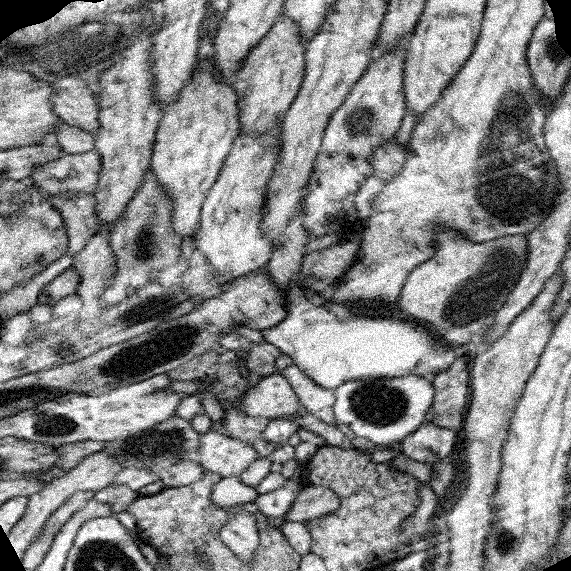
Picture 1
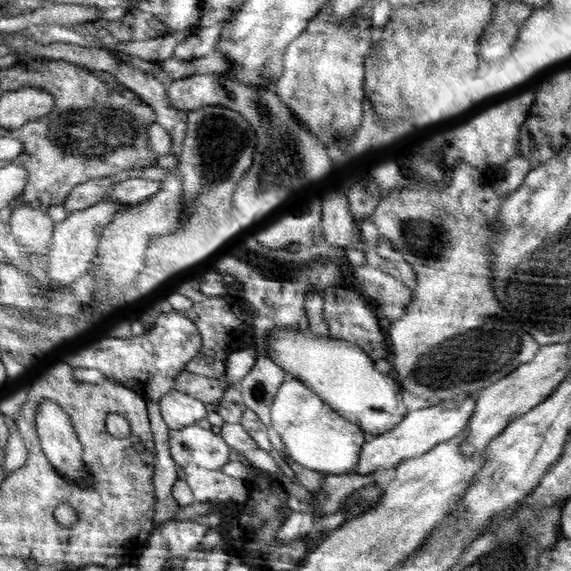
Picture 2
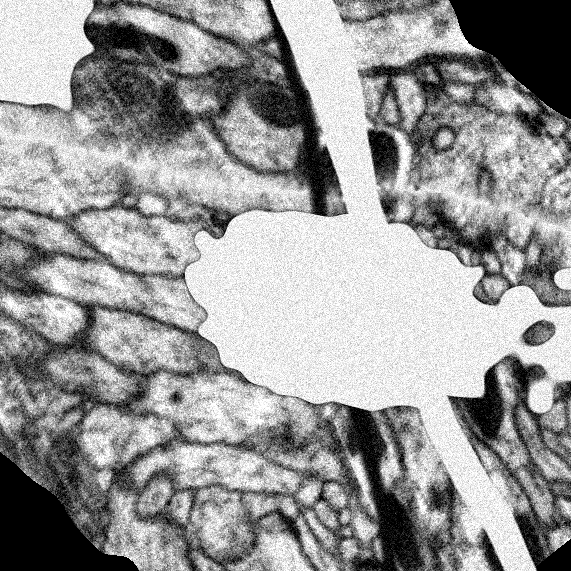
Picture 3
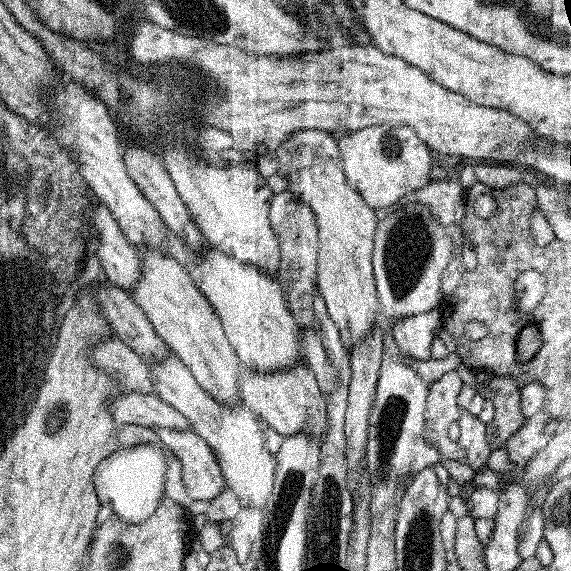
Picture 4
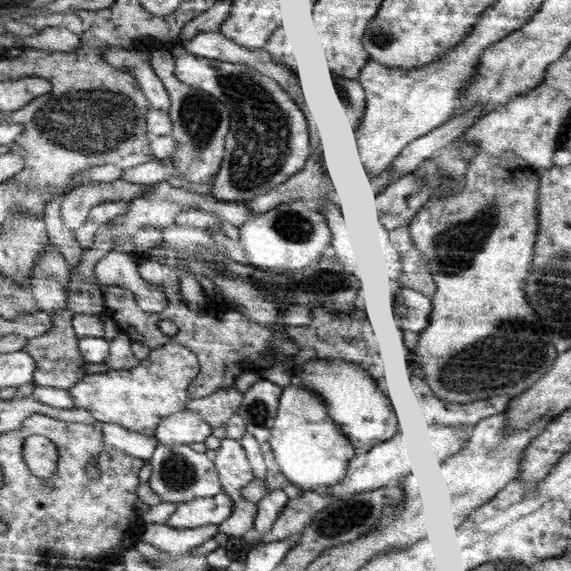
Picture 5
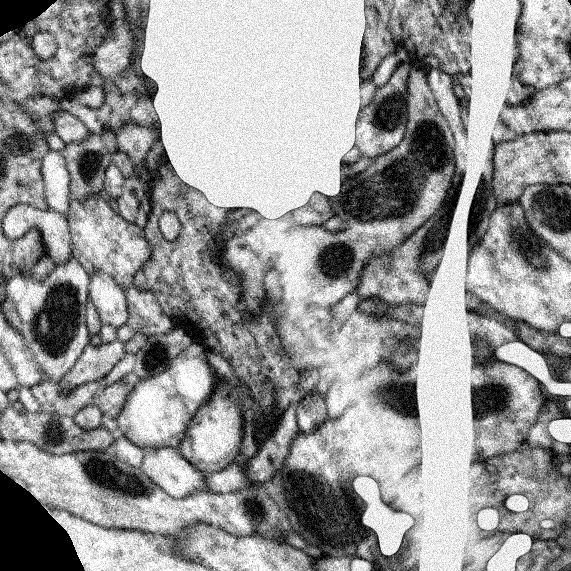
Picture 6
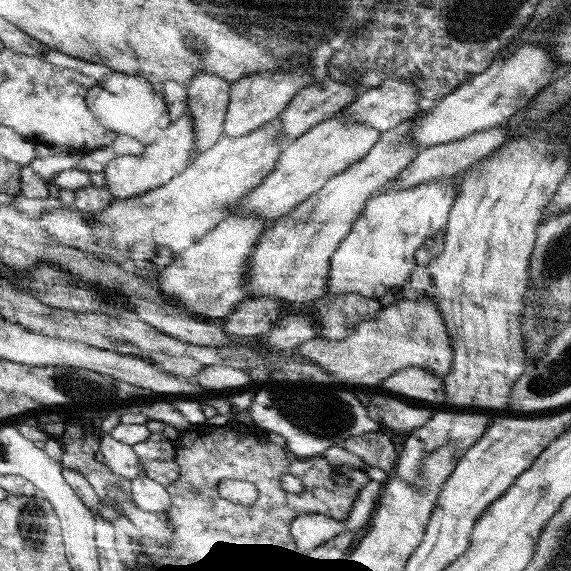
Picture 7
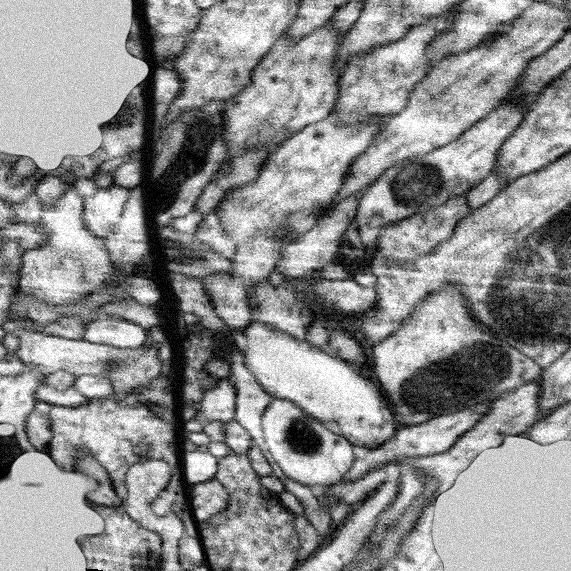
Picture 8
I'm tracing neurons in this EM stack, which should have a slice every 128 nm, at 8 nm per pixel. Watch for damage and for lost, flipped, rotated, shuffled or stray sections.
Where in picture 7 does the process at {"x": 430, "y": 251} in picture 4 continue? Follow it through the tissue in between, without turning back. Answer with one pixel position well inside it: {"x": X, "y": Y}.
{"x": 316, "y": 415}

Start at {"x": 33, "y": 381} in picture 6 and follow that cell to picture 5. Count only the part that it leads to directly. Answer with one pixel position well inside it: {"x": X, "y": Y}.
{"x": 202, "y": 512}

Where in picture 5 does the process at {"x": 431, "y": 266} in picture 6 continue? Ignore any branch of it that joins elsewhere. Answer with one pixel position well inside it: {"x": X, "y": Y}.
{"x": 314, "y": 186}

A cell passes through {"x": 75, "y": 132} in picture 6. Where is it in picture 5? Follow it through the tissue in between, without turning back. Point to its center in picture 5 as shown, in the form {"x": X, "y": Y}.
{"x": 9, "y": 370}

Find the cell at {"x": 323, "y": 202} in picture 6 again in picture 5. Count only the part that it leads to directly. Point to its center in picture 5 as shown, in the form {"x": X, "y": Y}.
{"x": 157, "y": 208}

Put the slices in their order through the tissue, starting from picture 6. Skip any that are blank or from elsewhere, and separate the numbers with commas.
6, 5, 2, 8, 1, 3, 7, 4

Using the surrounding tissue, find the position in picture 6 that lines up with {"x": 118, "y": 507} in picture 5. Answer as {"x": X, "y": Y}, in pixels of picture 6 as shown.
{"x": 0, "y": 274}

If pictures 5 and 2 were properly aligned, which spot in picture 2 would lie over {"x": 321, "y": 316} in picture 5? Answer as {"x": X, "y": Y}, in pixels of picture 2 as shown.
{"x": 322, "y": 298}

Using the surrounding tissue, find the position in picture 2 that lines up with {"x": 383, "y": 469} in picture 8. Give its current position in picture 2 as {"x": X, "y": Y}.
{"x": 394, "y": 455}

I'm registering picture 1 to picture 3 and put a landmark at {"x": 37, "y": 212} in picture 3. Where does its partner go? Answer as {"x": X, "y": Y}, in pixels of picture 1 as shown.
{"x": 406, "y": 54}

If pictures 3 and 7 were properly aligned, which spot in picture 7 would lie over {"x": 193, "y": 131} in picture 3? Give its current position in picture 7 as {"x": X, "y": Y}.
{"x": 463, "y": 350}

